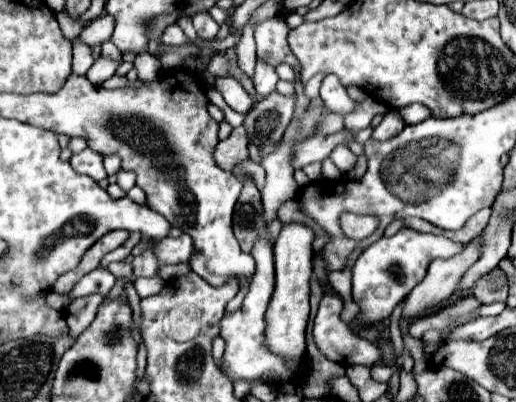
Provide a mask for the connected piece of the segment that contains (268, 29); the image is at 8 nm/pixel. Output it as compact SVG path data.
M272 17L254 25L254 39L256 39L256 55L270 67L278 67L280 63L288 63L294 71L302 71L300 61L288 47L288 31L290 27L282 17Z

